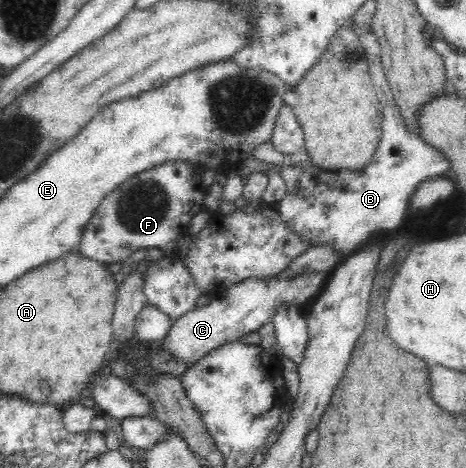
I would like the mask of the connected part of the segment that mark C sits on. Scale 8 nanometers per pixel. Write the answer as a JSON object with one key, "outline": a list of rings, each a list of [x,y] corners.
{"outline":[[[307,270],[296,276],[287,276],[286,278],[279,278],[279,274],[267,276],[266,278],[259,278],[257,276],[248,277],[232,285],[222,294],[212,296],[209,304],[206,306],[195,307],[195,309],[185,312],[181,317],[172,321],[169,333],[167,333],[166,337],[161,341],[163,345],[160,346],[159,351],[166,351],[172,359],[177,359],[191,367],[201,359],[204,359],[211,351],[214,351],[214,349],[241,339],[249,333],[257,332],[259,327],[271,322],[273,313],[277,311],[277,307],[281,307],[281,305],[285,307],[287,307],[287,305],[303,305],[310,297],[313,297],[313,295],[316,295],[320,291],[323,281],[325,281],[326,276],[329,274],[328,272],[313,272]]]}

